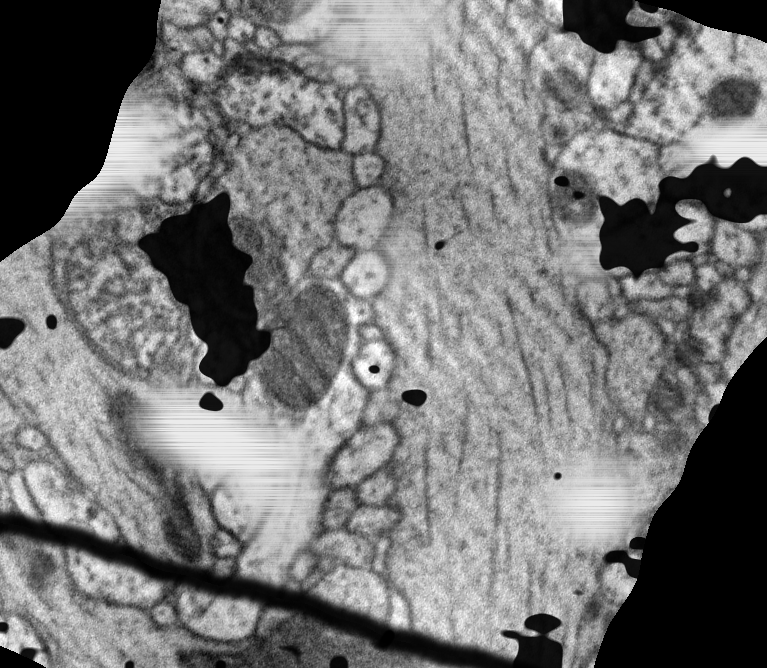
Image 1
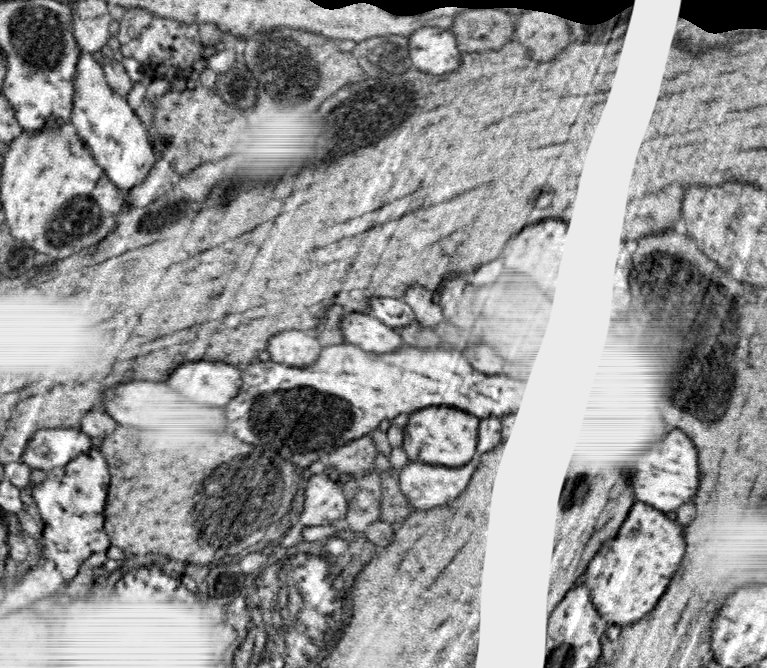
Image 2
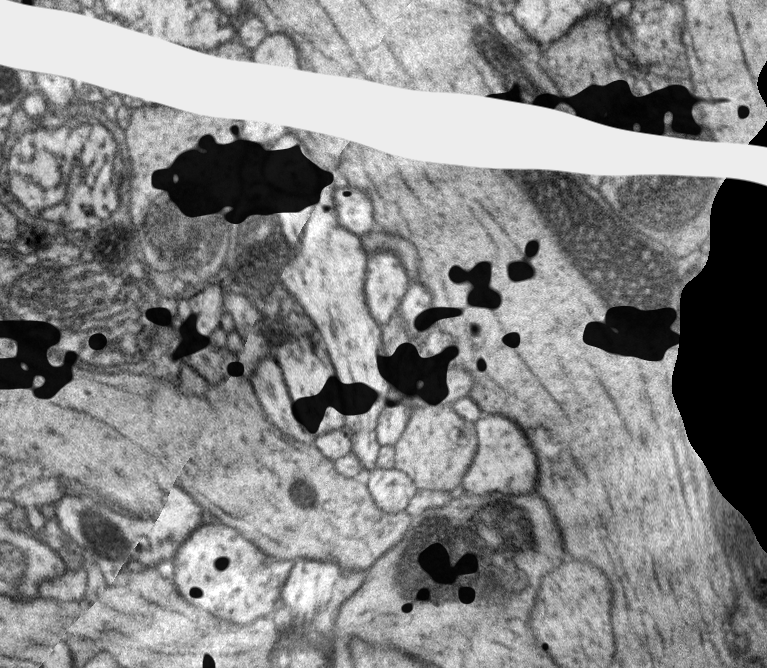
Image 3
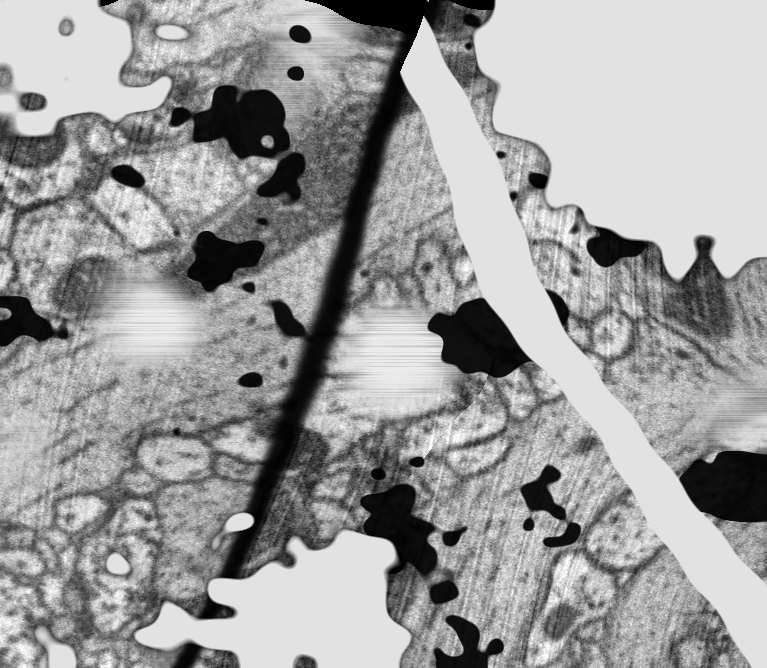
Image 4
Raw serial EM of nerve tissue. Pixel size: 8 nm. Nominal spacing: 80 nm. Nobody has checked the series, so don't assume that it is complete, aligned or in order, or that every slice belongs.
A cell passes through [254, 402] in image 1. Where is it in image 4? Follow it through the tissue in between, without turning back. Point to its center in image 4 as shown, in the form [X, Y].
[335, 487]

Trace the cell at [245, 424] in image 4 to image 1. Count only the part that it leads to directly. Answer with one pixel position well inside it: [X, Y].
[366, 274]

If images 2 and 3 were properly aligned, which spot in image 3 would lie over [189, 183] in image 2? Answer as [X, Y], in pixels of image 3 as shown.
[535, 76]

